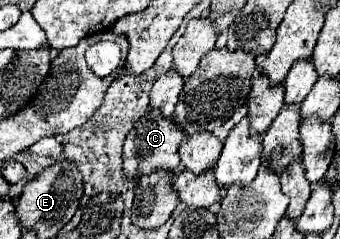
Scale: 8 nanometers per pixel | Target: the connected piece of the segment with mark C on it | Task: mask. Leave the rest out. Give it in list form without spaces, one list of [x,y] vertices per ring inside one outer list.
[[[146,111],[144,117],[136,121],[132,131],[128,133],[124,141],[124,177],[126,179],[140,179],[142,175],[148,175],[152,171],[170,171],[172,177],[178,177],[180,173],[180,159],[178,159],[178,147],[182,143],[184,135],[178,129],[178,125],[172,119],[162,117],[158,111]]]

